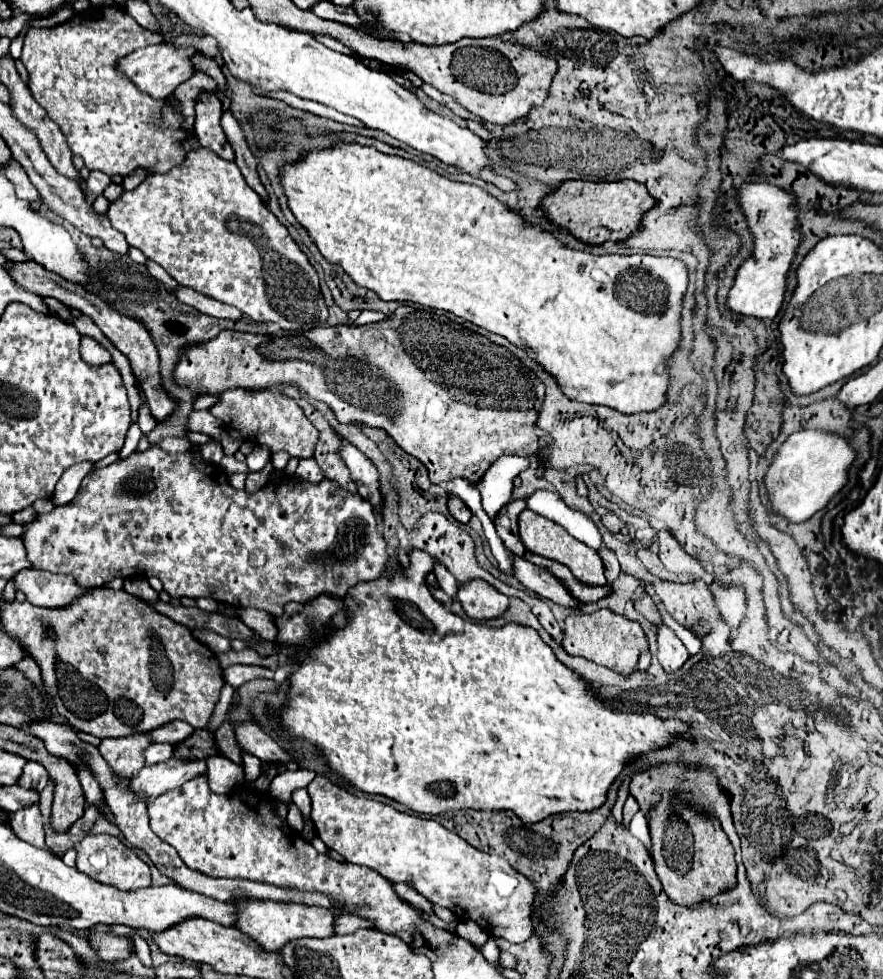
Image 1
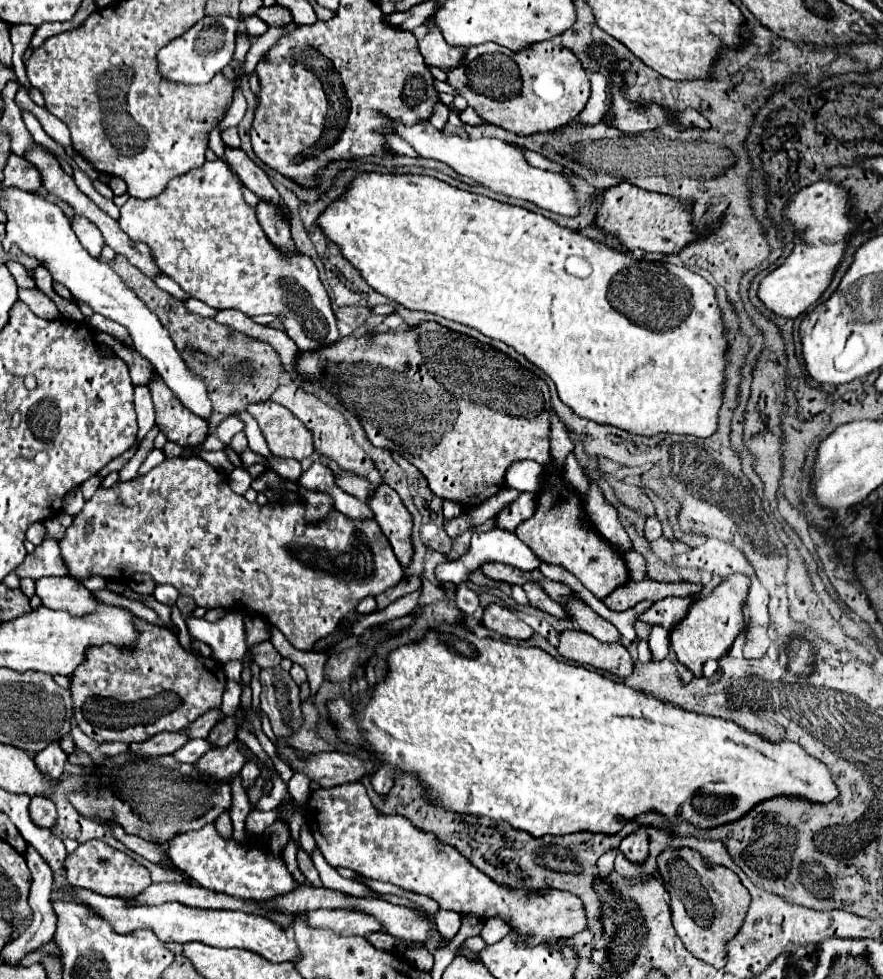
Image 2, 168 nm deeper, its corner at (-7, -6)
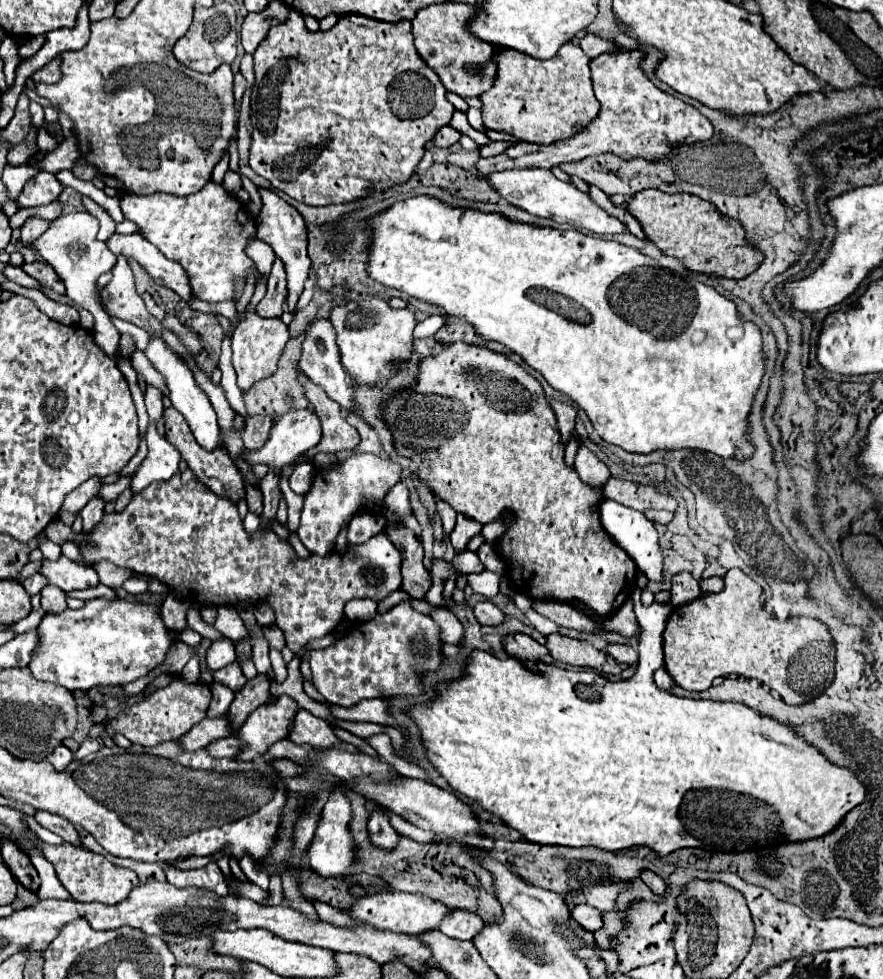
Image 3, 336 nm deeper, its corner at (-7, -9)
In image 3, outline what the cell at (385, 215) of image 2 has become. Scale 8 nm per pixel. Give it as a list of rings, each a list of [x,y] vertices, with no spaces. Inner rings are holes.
[[[426,194],[396,202],[390,208],[370,216],[366,220],[366,232],[370,236],[366,270],[372,280],[376,280],[388,288],[396,288],[412,298],[432,304],[432,306],[438,306],[444,310],[446,316],[466,320],[476,330],[476,334],[482,336],[484,340],[500,342],[508,350],[522,356],[524,362],[528,366],[532,366],[534,370],[538,370],[554,390],[558,390],[560,394],[574,400],[588,414],[594,430],[606,442],[616,444],[628,452],[638,452],[638,454],[648,454],[652,450],[676,450],[676,448],[700,448],[700,450],[714,452],[722,458],[736,456],[740,460],[744,460],[752,454],[754,448],[746,442],[744,434],[746,434],[746,416],[750,412],[754,394],[764,376],[764,362],[762,362],[762,352],[760,352],[762,338],[760,338],[760,330],[752,322],[744,322],[742,318],[738,318],[736,304],[732,300],[724,298],[722,294],[718,294],[712,286],[702,284],[700,280],[694,280],[694,278],[684,278],[668,268],[664,268],[664,272],[662,272],[662,266],[658,266],[652,258],[640,254],[636,248],[628,248],[618,242],[600,240],[596,236],[582,234],[578,230],[558,230],[558,228],[550,228],[550,226],[536,226],[536,224],[512,220],[498,212],[480,212],[474,208],[450,206],[442,200],[438,200],[436,196],[426,196]],[[614,280],[616,280],[616,286],[612,286]],[[560,298],[566,300],[568,304],[564,302],[564,306],[554,306],[556,302],[560,302]],[[568,306],[586,310],[590,320],[588,322],[574,320],[572,316],[566,314]],[[734,326],[742,328],[742,338],[738,342],[728,338],[728,330]]]

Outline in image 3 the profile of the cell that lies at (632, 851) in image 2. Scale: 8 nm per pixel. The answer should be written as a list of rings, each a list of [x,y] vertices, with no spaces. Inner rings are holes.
[[[642,870],[642,872],[640,872],[640,878],[648,884],[648,888],[650,888],[654,894],[658,894],[658,896],[664,894],[666,884],[664,884],[664,880],[662,880],[658,874],[654,874],[652,870]]]

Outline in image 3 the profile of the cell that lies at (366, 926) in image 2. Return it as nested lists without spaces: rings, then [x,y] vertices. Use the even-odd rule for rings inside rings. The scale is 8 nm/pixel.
[[[380,892],[374,896],[366,896],[354,902],[348,914],[362,924],[374,926],[376,930],[394,930],[398,934],[420,934],[426,930],[438,928],[442,916],[446,914],[446,906],[422,894],[408,894],[408,892]]]

